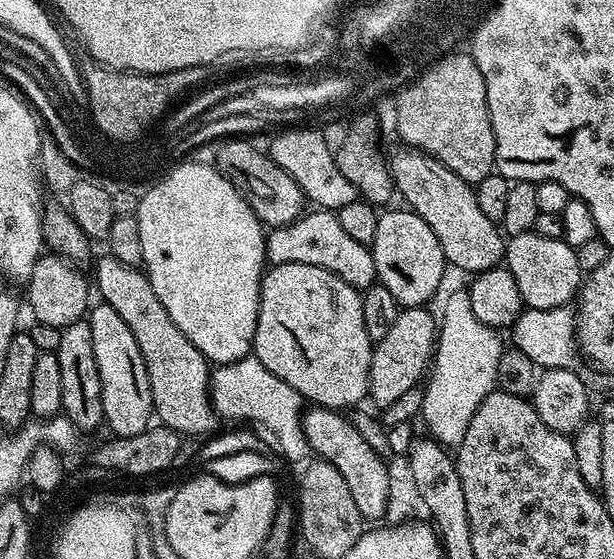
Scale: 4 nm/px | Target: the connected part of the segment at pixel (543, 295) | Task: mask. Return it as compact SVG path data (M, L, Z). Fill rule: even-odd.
M524 232L508 237L503 264L519 285L522 305L535 310L566 307L578 295L583 283L583 273L576 254L577 249L564 239L543 238L543 234L538 232Z

